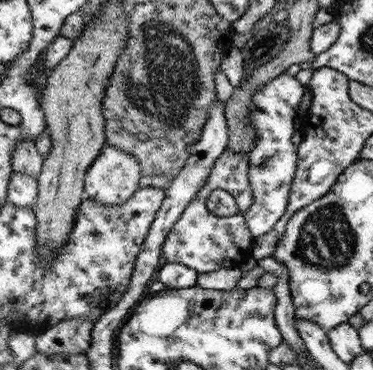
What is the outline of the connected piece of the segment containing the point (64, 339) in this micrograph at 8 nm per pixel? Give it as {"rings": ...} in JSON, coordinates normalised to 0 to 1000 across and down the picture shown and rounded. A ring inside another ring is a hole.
{"rings":[[[180,862],[137,881],[97,908],[99,954],[217,957],[247,932],[247,892],[255,862]]]}

